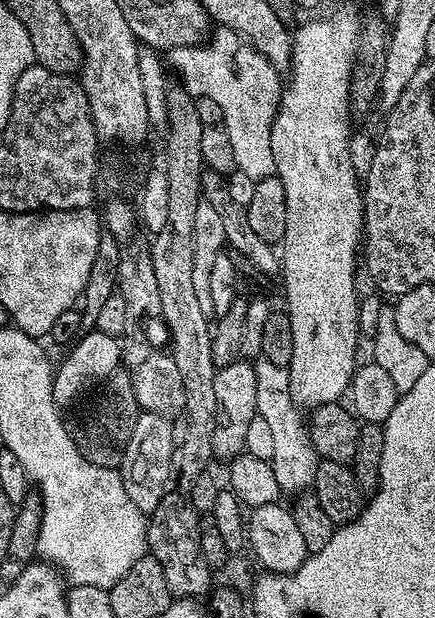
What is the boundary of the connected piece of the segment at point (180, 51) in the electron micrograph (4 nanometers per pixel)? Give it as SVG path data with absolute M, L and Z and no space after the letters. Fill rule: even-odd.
M225 28L217 29L217 31L217 34L215 31L215 33L207 39L206 44L201 44L199 46L177 46L171 51L170 57L172 57L172 66L180 73L180 78L178 78L179 85L183 86L193 98L209 98L210 100L214 100L214 104L218 104L222 108L226 132L230 136L230 148L234 148L234 160L236 161L237 170L246 172L246 176L250 176L257 180L273 177L274 167L272 165L272 153L270 152L270 132L272 131L272 125L274 124L276 110L280 106L280 95L282 93L281 71L276 70L266 56L261 52L256 51L249 41L242 38L235 31Z

